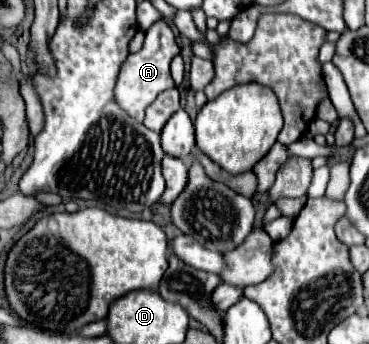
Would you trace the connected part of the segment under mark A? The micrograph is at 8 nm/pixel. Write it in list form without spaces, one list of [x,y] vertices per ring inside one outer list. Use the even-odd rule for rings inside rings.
[[[164,20],[152,24],[146,30],[146,40],[144,40],[142,50],[130,54],[120,68],[120,76],[118,76],[114,94],[122,110],[126,110],[132,118],[144,120],[144,110],[156,100],[156,96],[168,88],[174,88],[174,80],[170,76],[170,62],[176,54],[180,54],[180,48],[176,44],[176,38],[170,26]]]

